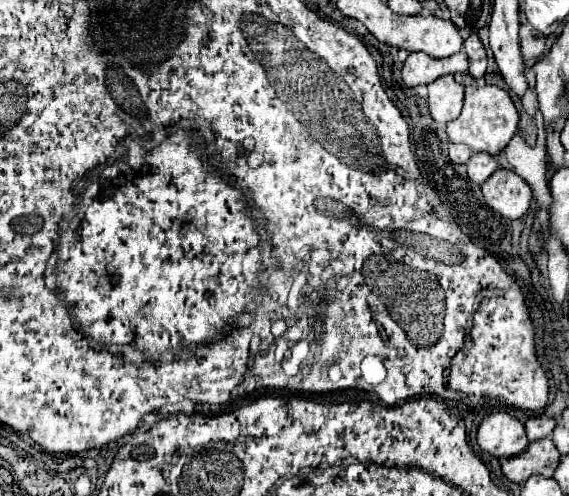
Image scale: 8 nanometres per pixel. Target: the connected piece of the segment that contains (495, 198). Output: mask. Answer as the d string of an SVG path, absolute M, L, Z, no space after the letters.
M497 169L485 185L481 185L485 203L507 219L519 219L531 205L531 187L517 173Z

